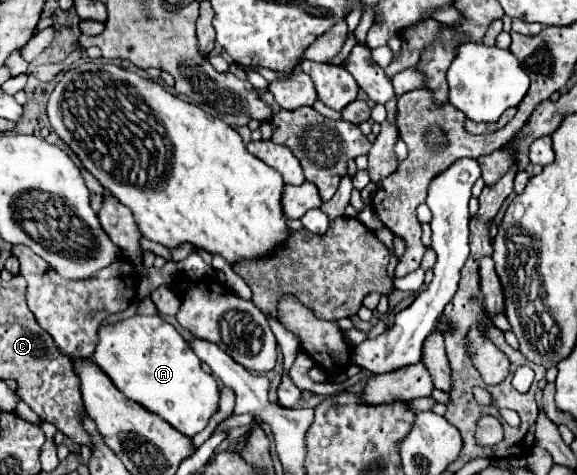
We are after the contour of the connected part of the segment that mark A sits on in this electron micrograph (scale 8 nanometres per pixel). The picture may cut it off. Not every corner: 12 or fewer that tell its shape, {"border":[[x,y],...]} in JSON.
{"border":[[161,316],[101,326],[93,362],[195,436],[219,388]]}

